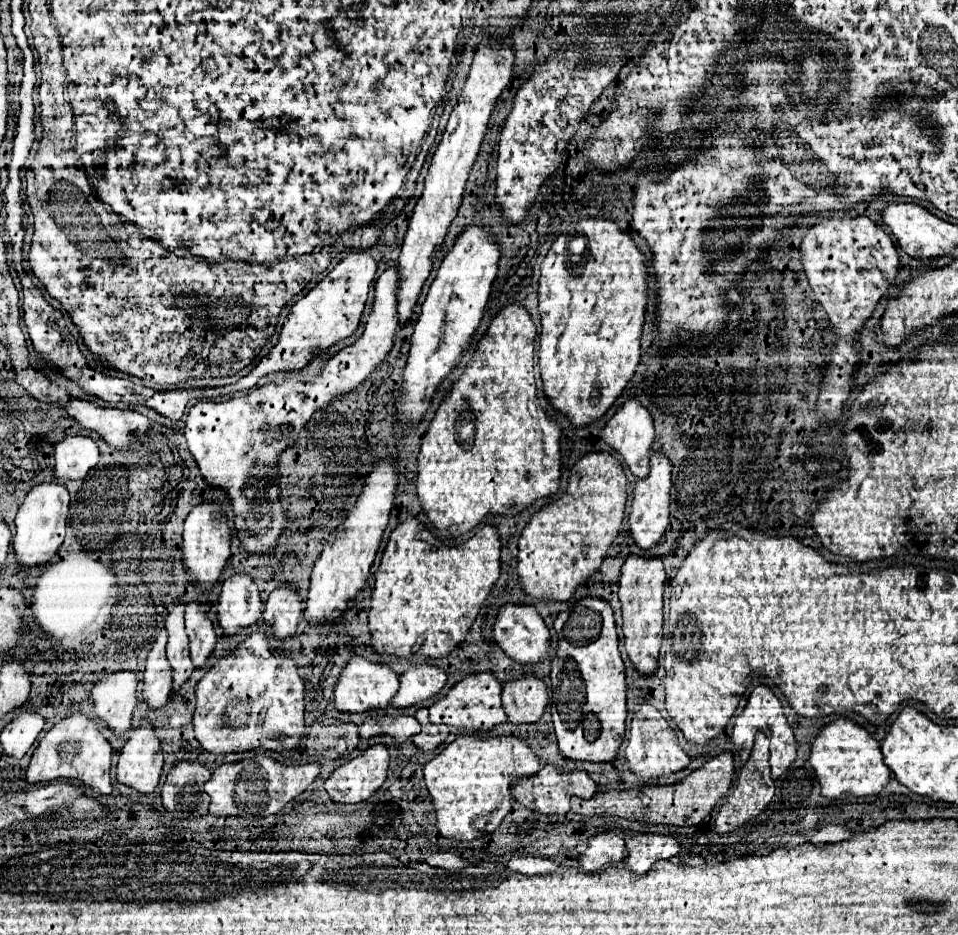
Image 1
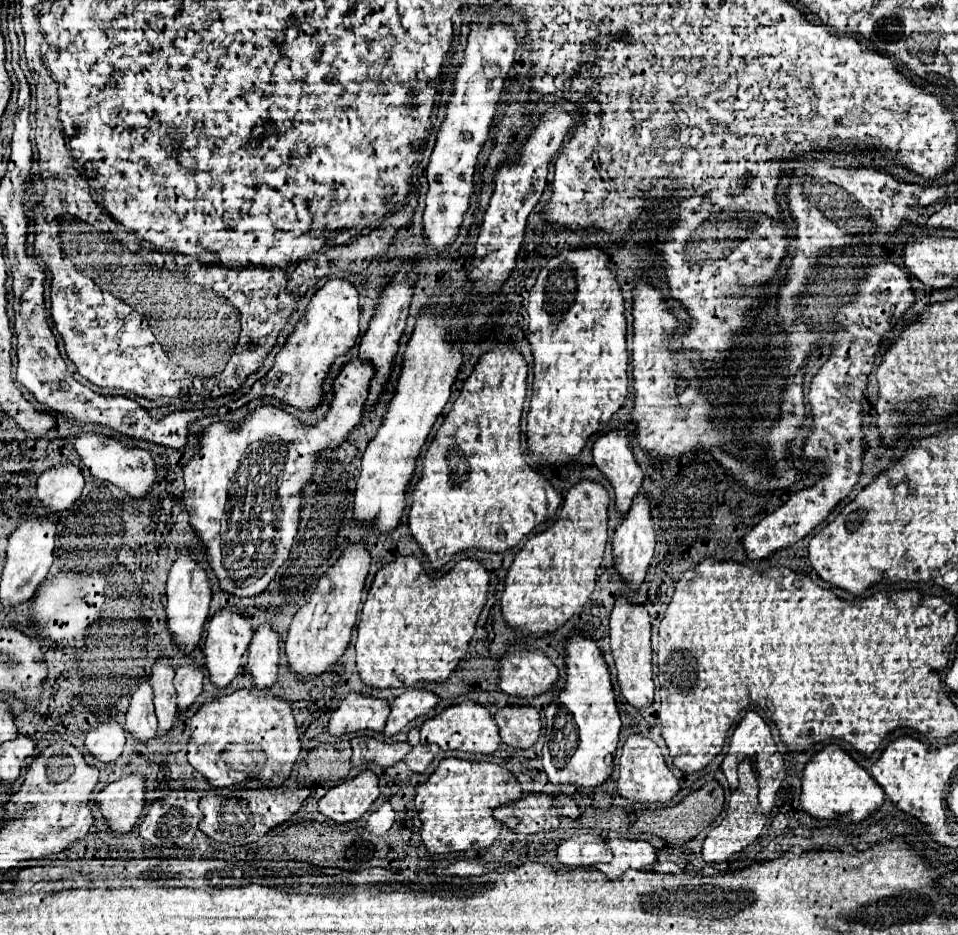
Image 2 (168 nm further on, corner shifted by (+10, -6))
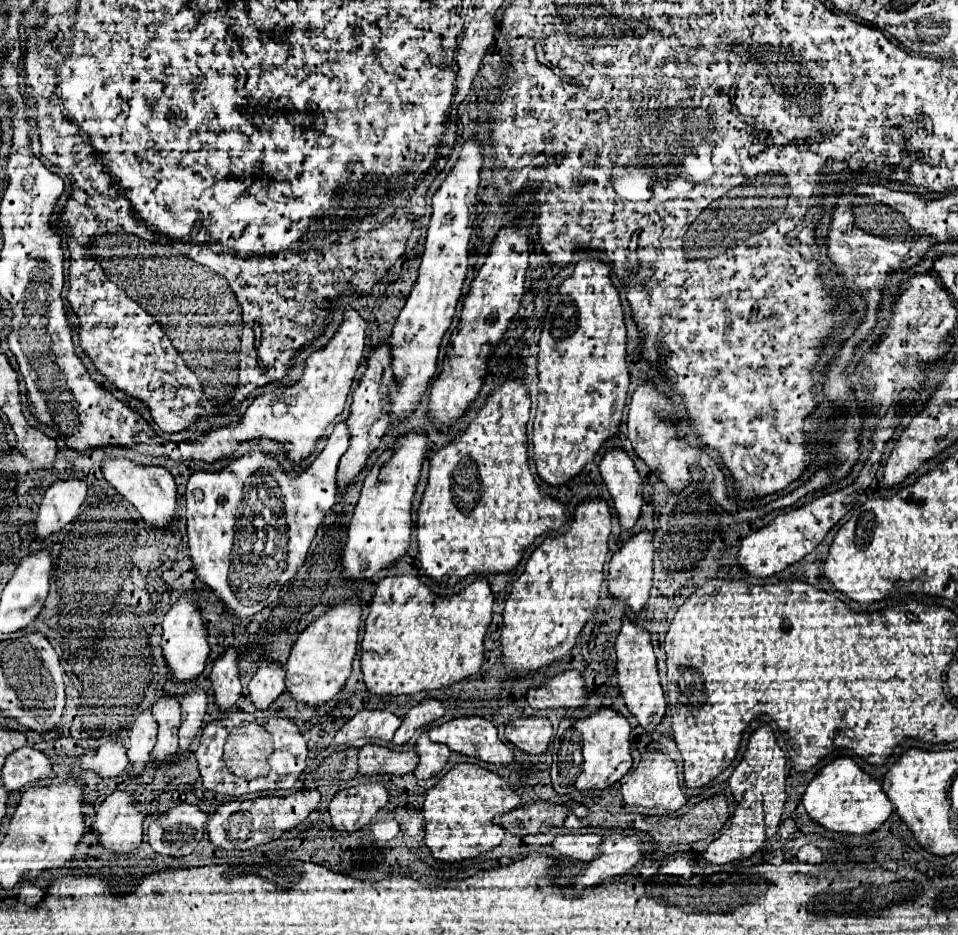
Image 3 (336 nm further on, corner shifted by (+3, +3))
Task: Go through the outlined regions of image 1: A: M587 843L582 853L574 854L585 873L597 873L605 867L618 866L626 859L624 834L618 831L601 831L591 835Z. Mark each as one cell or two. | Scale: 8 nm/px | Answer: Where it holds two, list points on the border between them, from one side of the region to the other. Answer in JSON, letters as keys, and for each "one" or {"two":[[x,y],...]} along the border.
{"A":"one"}

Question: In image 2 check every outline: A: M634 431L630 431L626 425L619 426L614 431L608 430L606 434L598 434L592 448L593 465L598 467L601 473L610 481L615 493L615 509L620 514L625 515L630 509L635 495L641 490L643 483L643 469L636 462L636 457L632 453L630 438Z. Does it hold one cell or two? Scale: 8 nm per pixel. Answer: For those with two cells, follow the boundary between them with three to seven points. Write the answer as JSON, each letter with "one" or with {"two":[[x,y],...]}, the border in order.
{"A":"one"}

